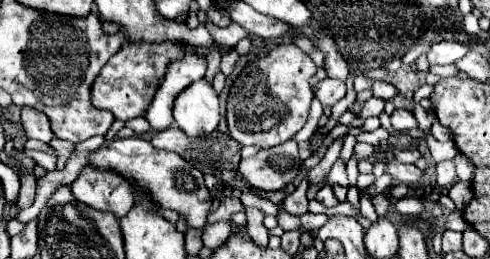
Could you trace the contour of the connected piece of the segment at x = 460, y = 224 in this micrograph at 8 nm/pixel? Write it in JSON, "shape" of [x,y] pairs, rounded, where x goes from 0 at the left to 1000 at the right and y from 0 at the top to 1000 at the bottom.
{"shape":[[[924,815],[912,830],[912,861],[908,861],[912,884],[929,884],[929,892],[949,892],[953,869],[949,869],[949,838],[941,838],[937,815]]]}

